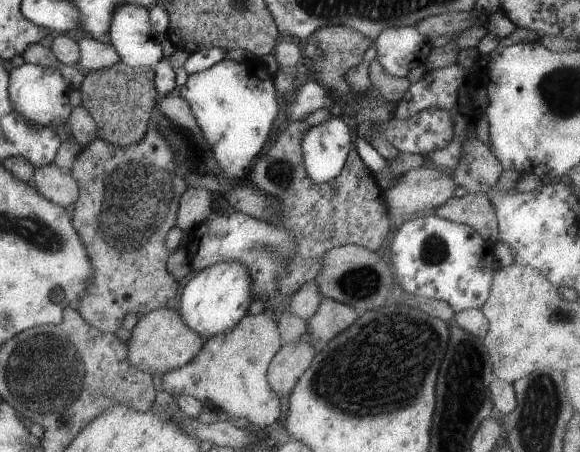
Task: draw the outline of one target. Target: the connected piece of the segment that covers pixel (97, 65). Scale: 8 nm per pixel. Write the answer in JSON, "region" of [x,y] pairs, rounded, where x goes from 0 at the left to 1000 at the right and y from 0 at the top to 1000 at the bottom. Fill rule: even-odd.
{"region":[[[159,80],[134,91],[138,131],[131,146],[143,159],[169,157],[207,135],[207,124],[191,93],[174,93]]]}

